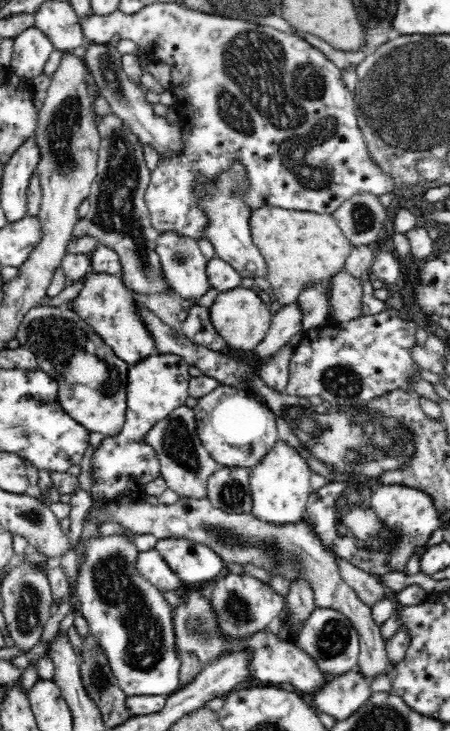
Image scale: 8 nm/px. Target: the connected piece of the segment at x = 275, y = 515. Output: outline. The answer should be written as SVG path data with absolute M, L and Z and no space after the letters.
M278 440L270 448L266 457L249 470L249 487L253 502L251 513L267 523L296 524L302 521L306 511L306 502L311 492L310 478L312 471L304 458L285 441Z

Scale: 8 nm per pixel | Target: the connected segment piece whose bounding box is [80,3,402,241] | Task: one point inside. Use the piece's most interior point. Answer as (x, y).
(253, 92)

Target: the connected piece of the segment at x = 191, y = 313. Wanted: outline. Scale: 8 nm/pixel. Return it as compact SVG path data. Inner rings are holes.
M193 305L189 309L186 320L182 322L181 334L192 343L219 353L222 348L228 346L214 329L209 308L206 306Z

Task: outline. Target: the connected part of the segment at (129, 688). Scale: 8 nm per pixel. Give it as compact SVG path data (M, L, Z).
M92 535L84 542L84 560L77 568L77 596L82 616L89 624L89 633L100 643L109 660L120 688L127 695L170 695L180 689L181 657L176 653L174 635L174 609L164 598L164 594L146 577L136 571L136 550L134 541L124 535Z

